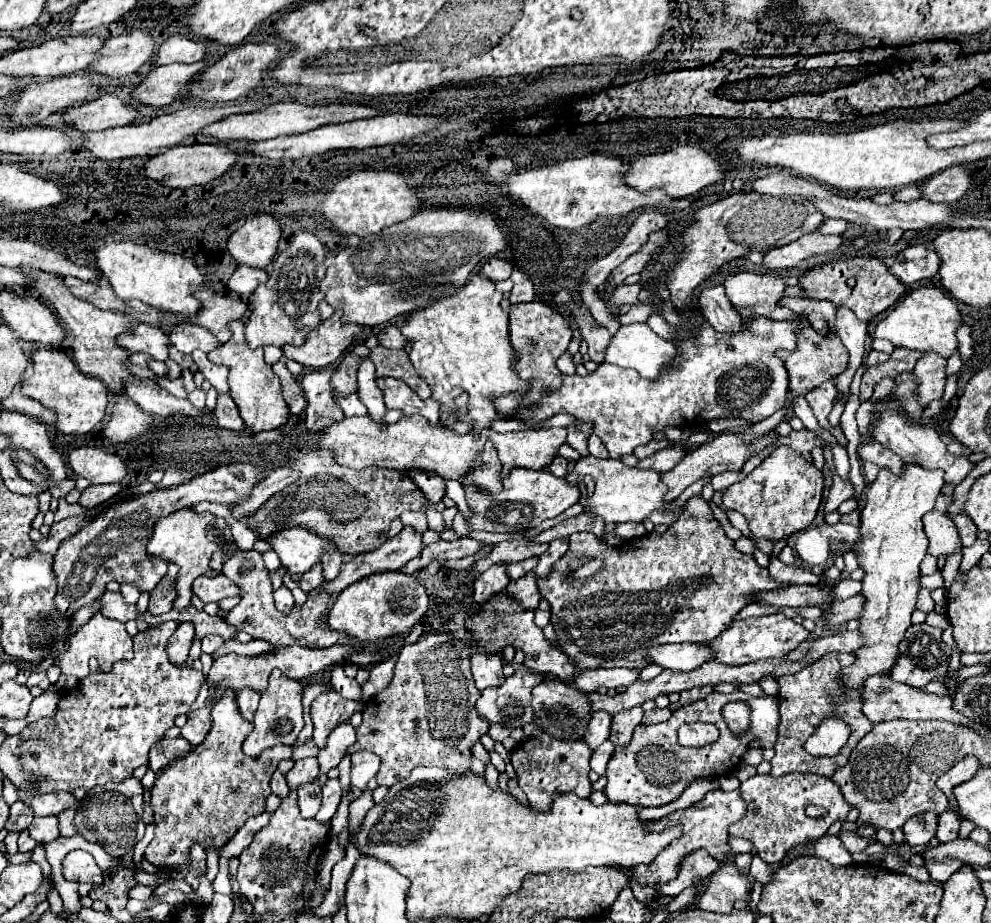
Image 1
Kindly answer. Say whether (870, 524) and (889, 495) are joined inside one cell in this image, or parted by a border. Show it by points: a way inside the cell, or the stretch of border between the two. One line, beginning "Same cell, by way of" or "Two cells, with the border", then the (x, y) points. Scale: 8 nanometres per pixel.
Same cell, by way of (888, 512)

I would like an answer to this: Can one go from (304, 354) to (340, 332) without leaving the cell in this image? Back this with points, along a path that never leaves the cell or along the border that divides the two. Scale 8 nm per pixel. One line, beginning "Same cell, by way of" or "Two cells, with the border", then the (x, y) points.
Same cell, by way of (310, 348)

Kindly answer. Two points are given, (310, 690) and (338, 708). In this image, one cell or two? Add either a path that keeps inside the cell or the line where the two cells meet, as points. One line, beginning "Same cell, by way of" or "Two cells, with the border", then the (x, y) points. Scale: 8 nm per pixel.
Two cells, with the border (310, 715), (311, 703), (321, 693), (333, 689)

